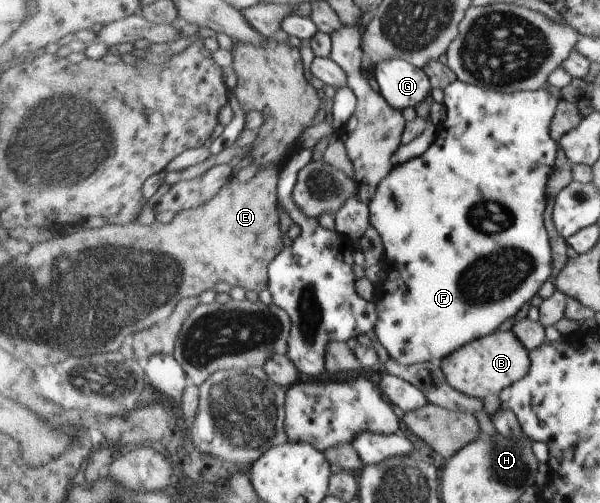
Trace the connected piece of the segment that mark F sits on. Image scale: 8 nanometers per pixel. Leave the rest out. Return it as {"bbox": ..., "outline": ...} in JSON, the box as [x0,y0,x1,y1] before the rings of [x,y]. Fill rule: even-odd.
{"bbox":[370,80,560,366],"outline":[[[461,80],[444,89],[443,104],[447,111],[447,119],[438,126],[438,135],[434,144],[420,157],[415,157],[393,169],[393,172],[380,184],[377,196],[370,202],[372,226],[383,238],[385,255],[393,266],[389,268],[383,286],[377,288],[381,292],[375,299],[378,302],[380,322],[374,334],[379,338],[379,342],[385,345],[392,358],[405,366],[421,363],[436,366],[474,340],[499,331],[509,318],[515,318],[539,294],[539,290],[555,274],[554,248],[546,214],[551,197],[549,184],[552,183],[553,173],[557,170],[557,159],[560,155],[560,141],[552,135],[552,124],[560,107],[559,98],[555,98],[545,89],[508,93]],[[483,202],[501,202],[507,208],[475,208],[477,204],[483,204]]]}

